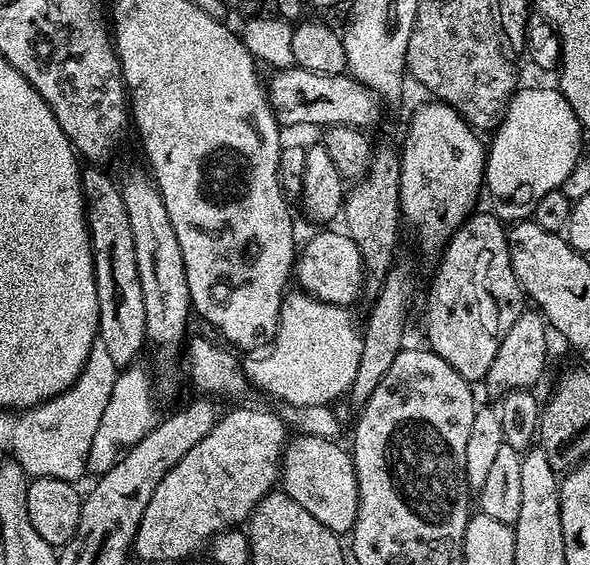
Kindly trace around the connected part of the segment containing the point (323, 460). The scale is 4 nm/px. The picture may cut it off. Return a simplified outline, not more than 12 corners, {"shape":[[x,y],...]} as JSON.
{"shape":[[337,440],[286,443],[280,487],[327,530],[352,533],[359,486]]}

